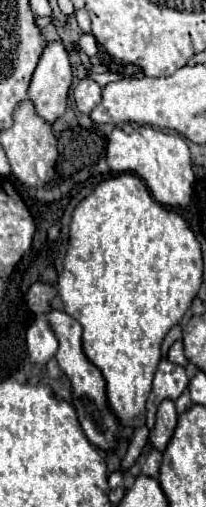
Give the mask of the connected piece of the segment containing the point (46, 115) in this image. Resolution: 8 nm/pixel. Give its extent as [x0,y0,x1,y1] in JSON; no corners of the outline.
[29,42,71,124]

